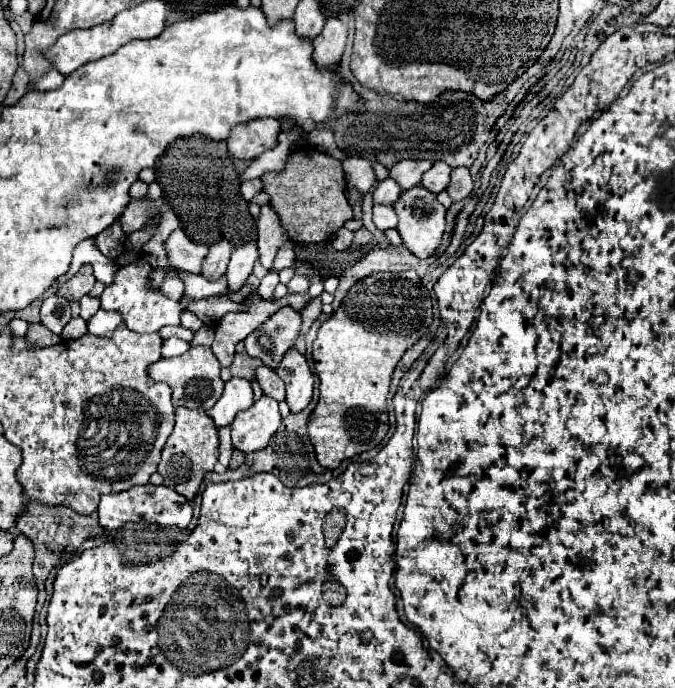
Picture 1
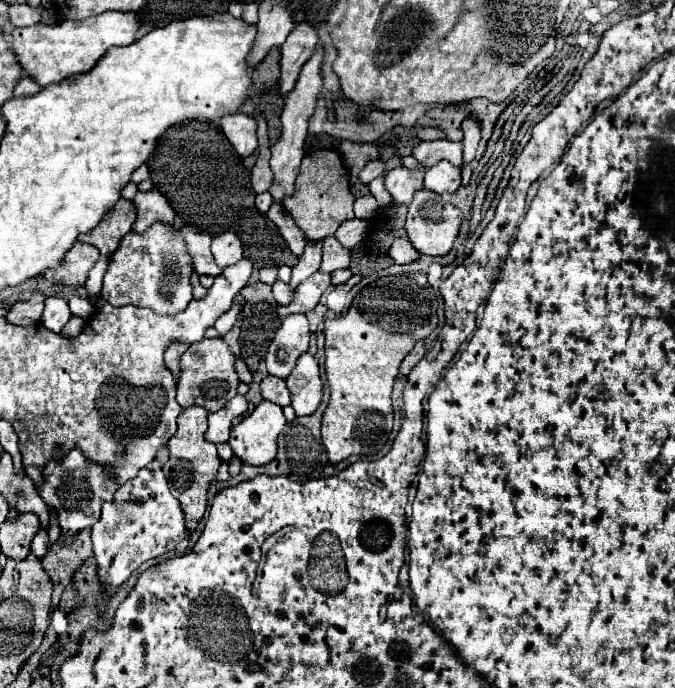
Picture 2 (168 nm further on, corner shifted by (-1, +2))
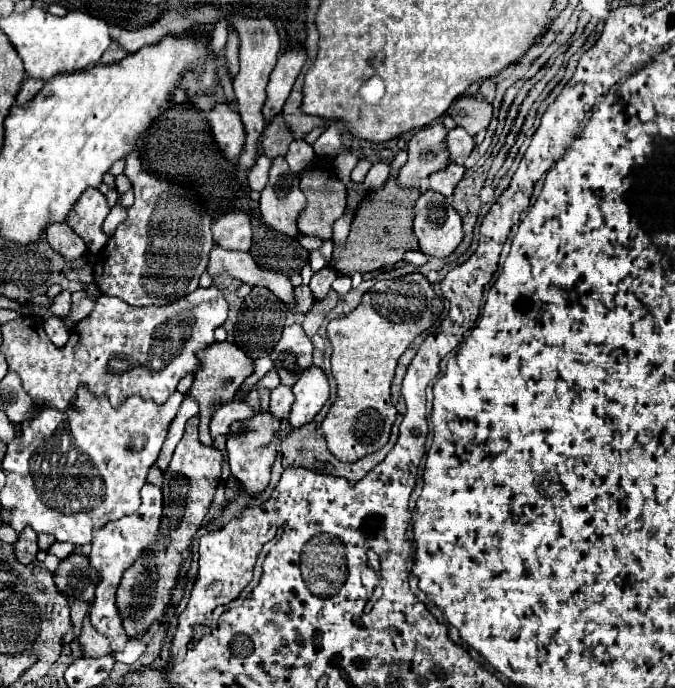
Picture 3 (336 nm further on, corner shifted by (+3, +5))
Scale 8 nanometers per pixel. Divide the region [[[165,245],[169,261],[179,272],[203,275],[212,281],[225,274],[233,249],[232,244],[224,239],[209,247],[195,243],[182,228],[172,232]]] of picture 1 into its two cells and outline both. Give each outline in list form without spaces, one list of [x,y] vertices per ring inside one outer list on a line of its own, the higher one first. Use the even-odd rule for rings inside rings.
[[[180,228],[170,234],[165,245],[169,261],[176,266],[179,272],[202,275],[202,264],[208,253],[208,247],[205,244],[193,242]]]
[[[224,239],[210,244],[204,264],[202,264],[203,277],[212,281],[221,278],[229,264],[232,249],[232,244]]]

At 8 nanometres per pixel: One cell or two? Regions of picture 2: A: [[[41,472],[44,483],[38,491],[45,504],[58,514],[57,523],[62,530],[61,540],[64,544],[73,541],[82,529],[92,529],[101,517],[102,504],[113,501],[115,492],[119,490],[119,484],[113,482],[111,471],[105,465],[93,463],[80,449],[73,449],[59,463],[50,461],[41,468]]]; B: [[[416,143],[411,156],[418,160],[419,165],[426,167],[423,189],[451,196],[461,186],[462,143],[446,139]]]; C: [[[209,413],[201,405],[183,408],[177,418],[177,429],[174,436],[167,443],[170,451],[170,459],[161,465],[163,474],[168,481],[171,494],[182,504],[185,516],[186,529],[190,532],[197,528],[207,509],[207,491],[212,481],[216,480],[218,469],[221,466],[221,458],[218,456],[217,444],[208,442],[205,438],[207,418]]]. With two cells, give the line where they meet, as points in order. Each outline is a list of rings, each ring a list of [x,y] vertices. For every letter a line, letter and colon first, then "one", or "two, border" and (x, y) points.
A: one
B: two, border (459, 167), (442, 159), (426, 169)
C: one

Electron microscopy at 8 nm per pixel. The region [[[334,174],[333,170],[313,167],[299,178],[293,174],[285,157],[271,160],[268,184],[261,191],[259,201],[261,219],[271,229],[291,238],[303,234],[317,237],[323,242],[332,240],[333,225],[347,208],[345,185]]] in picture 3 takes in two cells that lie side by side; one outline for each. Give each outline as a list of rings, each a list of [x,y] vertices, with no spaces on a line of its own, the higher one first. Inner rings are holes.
[[[285,157],[271,160],[268,184],[261,191],[259,214],[268,227],[298,238],[298,217],[307,200],[300,190],[299,176],[293,174]]]
[[[313,167],[311,170],[306,170],[299,178],[300,190],[304,192],[307,200],[306,208],[298,217],[297,225],[300,234],[317,237],[323,242],[332,240],[333,225],[347,208],[345,185],[334,174],[333,170]]]

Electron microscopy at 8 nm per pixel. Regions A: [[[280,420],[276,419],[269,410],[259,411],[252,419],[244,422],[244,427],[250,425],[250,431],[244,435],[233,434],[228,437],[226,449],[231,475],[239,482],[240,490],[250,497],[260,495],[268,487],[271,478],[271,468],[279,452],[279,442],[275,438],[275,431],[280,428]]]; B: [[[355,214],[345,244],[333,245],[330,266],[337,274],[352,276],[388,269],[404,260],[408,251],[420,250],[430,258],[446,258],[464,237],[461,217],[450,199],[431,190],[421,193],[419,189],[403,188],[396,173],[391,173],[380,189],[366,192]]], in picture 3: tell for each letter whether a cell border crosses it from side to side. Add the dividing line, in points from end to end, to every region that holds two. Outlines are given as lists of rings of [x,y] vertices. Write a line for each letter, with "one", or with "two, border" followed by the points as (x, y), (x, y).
A: one
B: two, border (421, 193), (414, 203), (414, 217), (412, 221), (412, 229), (419, 249)

